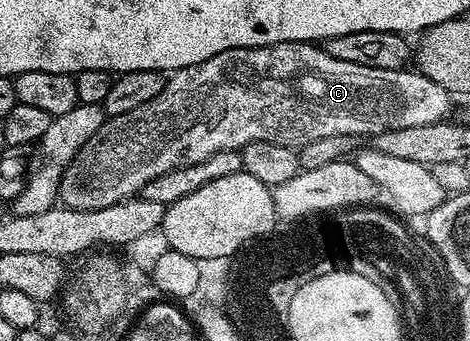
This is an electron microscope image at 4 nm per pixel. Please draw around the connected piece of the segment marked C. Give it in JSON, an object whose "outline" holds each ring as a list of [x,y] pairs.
{"outline":[[[280,42],[270,46],[244,46],[235,48],[227,52],[219,52],[211,56],[211,60],[203,60],[199,64],[191,64],[182,70],[174,70],[165,79],[163,92],[155,96],[155,100],[147,100],[147,104],[139,104],[139,108],[134,108],[131,112],[123,112],[114,118],[106,117],[104,124],[79,148],[79,152],[71,160],[71,164],[65,167],[61,177],[61,188],[59,191],[59,202],[66,210],[94,210],[95,208],[107,208],[116,202],[124,202],[125,199],[140,195],[145,186],[151,180],[171,172],[175,168],[184,166],[194,166],[199,162],[205,162],[215,152],[224,150],[236,150],[240,152],[244,146],[252,142],[274,142],[300,148],[311,144],[311,140],[323,140],[323,136],[345,136],[351,134],[360,136],[372,136],[391,132],[395,128],[416,128],[419,124],[435,124],[446,121],[450,117],[449,109],[452,108],[454,99],[449,91],[444,90],[435,80],[423,76],[416,68],[406,68],[403,70],[388,70],[387,68],[367,68],[367,64],[351,64],[351,60],[335,60],[320,45],[311,42]]]}

